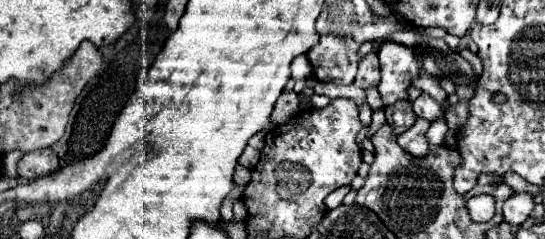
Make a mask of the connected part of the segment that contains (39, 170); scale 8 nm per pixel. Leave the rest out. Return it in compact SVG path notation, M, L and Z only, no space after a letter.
M38 149L38 151L26 153L18 161L18 177L34 179L34 177L48 175L56 171L58 167L60 167L60 161L52 149Z

